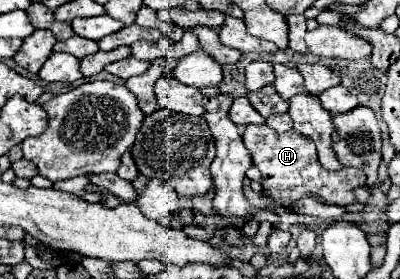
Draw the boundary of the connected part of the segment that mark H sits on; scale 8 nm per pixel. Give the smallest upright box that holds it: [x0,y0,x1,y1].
[242,124,366,206]

